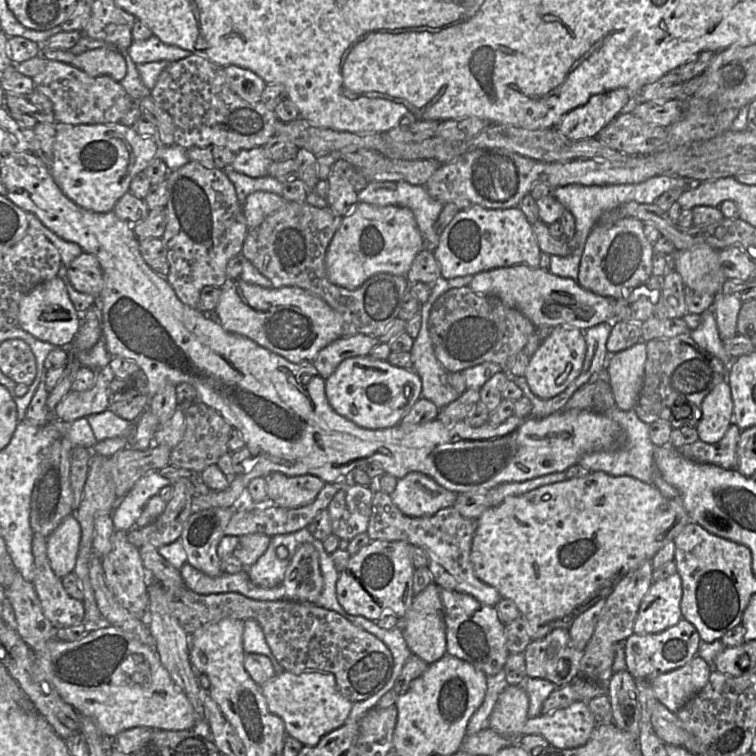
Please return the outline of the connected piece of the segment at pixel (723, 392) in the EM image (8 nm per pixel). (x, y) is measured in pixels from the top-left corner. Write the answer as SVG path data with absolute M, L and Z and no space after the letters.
M727 381L717 384L703 399L701 419L696 430L699 440L714 444L719 442L733 423L733 400Z

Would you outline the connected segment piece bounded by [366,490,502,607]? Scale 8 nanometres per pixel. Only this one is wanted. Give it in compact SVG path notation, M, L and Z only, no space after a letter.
M375 490L366 532L371 541L405 541L421 547L429 558L429 571L435 584L440 588L468 594L485 605L495 607L502 598L501 594L475 575L470 560L476 528L477 519L463 517L453 506L443 508L432 516L409 517L393 503L390 494Z

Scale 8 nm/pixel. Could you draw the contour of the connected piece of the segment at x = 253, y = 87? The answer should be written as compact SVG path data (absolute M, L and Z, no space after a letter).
M228 65L223 67L231 90L248 103L257 103L267 83L250 69Z

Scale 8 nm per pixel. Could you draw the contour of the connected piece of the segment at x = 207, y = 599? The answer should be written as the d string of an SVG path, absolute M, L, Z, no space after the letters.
M149 576L149 580L154 581L153 584L151 584L148 581L149 602L150 601L153 602L153 610L159 609L160 605L164 605L165 607L167 607L168 612L178 621L179 625L184 629L184 631L186 631L188 635L192 635L200 628L209 624L217 623L220 620L225 619L225 618L237 619L241 621L246 621L248 619L255 619L260 624L263 630L265 639L267 641L267 644L270 647L274 657L286 671L293 672L293 673L301 673L305 671L321 671L321 672L332 673L335 676L336 685L338 687L339 692L352 703L366 700L372 695L374 695L375 693L377 693L388 682L388 680L390 679L392 675L393 657L388 647L376 636L354 625L349 620L347 620L346 618L344 618L343 616L341 616L340 614L338 614L337 612L333 610L328 610L326 608L323 608L313 603L291 601L288 599L275 600L275 601L254 600L236 592L220 593L220 594L198 594L192 591L191 589L189 589L186 585L182 587L169 588L169 587L164 587L163 585L161 585L159 582L151 578L151 576Z

